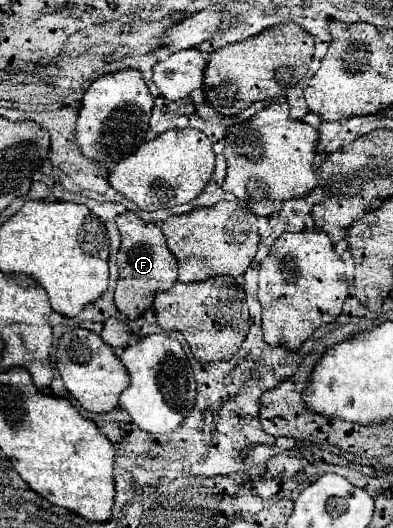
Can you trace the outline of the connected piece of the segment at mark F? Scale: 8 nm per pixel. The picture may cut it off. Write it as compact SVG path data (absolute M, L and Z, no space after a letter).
M135 212L117 216L117 228L121 232L121 248L117 254L119 280L115 288L115 306L123 316L133 320L153 306L157 292L169 290L177 282L177 260L169 252L161 228L153 222L143 222Z

